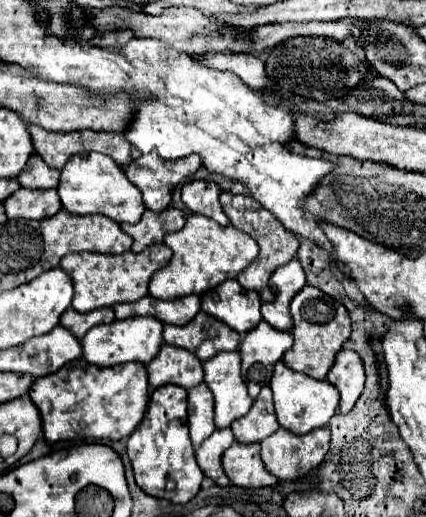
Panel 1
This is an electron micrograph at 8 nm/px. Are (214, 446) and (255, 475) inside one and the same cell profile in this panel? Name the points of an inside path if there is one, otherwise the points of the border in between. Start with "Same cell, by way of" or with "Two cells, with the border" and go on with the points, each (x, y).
Two cells, with the border (231, 485), (230, 479), (226, 476), (226, 473), (223, 469), (222, 456), (225, 454), (226, 450), (230, 449), (230, 446), (234, 445), (235, 441)

